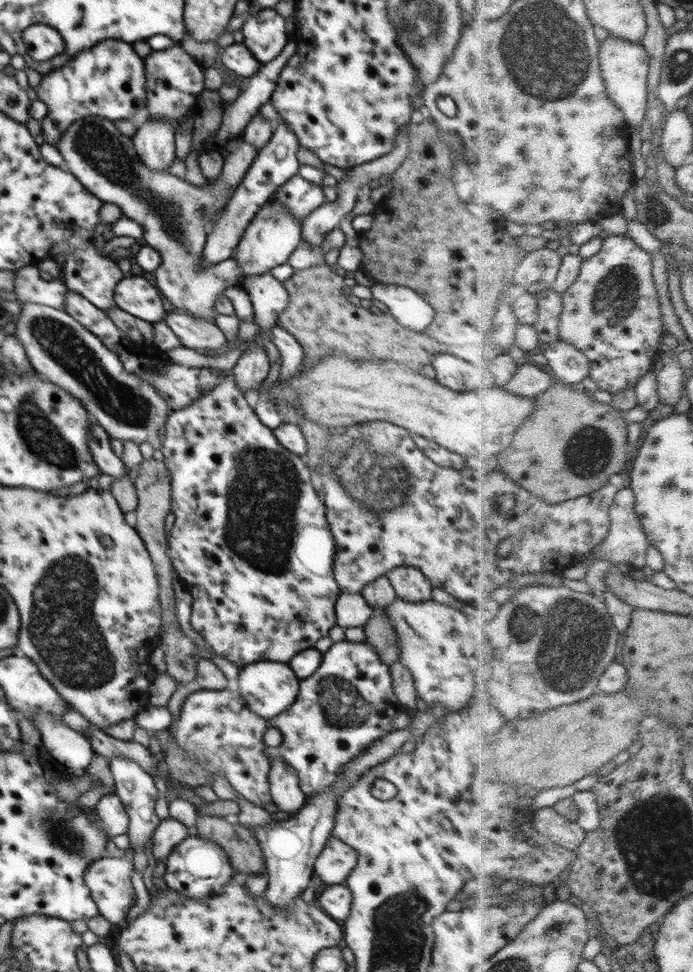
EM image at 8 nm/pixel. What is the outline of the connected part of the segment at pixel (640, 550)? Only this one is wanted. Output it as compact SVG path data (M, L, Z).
M630 486L621 490L612 504L611 508L612 526L610 526L610 536L598 544L594 549L596 558L609 560L612 564L625 563L632 565L634 569L646 567L648 564L648 548L652 541L648 538L643 519L638 511L638 498L634 487Z

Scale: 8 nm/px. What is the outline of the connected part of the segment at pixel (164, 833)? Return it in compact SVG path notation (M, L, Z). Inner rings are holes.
M171 817L161 820L152 837L152 858L166 860L172 848L188 837L188 827Z

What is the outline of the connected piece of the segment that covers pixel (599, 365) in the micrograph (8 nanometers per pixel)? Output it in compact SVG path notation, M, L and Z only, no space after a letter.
M616 234L605 239L604 248L593 258L586 259L579 281L564 295L565 307L561 321L561 338L583 350L591 359L591 378L598 387L614 394L638 383L663 356L662 342L668 334L662 312L662 298L654 278L652 254L636 239L626 234Z

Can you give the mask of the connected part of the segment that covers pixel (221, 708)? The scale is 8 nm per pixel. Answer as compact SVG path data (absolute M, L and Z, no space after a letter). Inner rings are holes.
M200 688L184 700L180 715L168 729L176 745L209 774L212 782L213 773L224 776L239 797L264 809L266 804L273 803L269 791L271 760L267 756L269 748L263 742L266 722L246 706L240 693Z

